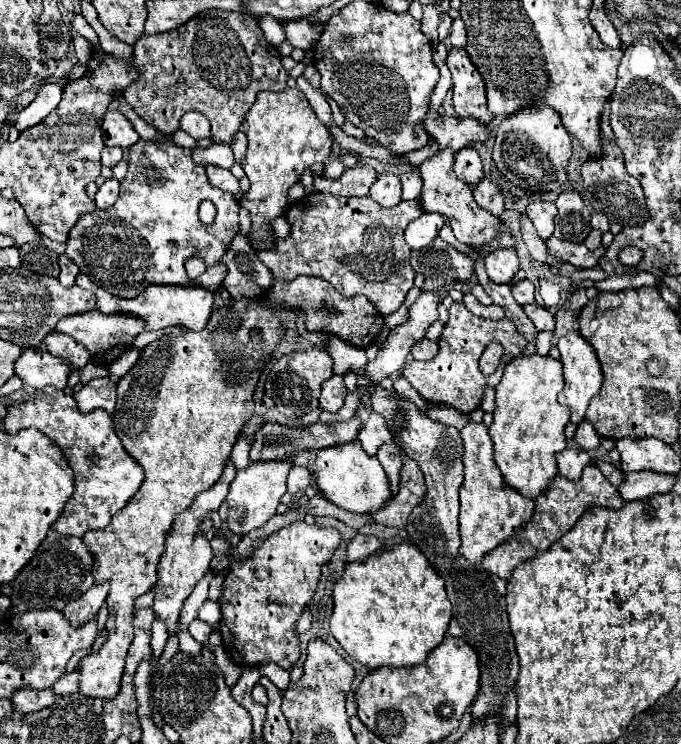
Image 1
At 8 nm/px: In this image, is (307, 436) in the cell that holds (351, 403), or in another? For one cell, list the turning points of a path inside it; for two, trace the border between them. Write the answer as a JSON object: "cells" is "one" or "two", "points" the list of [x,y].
{"cells":"two","points":[[319,422],[329,424],[350,421],[355,416]]}

